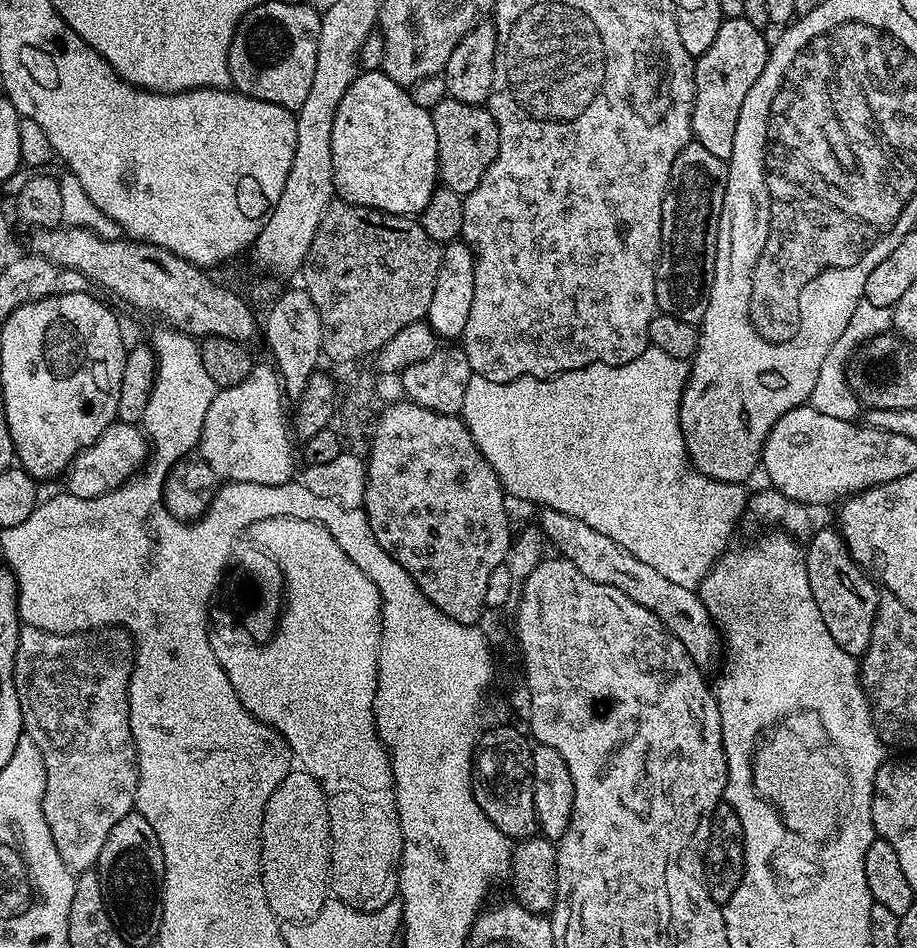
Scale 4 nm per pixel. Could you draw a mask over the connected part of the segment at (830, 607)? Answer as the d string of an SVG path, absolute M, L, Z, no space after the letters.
M835 527L819 528L811 533L804 552L808 585L818 610L822 610L822 622L826 622L826 630L830 630L832 641L842 646L846 654L859 658L870 646L881 593L876 592L871 578L864 573L867 571L850 554L843 534Z

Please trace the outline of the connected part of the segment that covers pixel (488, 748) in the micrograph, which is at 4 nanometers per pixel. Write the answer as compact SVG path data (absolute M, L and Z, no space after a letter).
M500 724L489 732L479 733L472 752L472 793L474 802L482 806L482 814L515 842L537 835L532 785L532 750L529 737L508 724Z

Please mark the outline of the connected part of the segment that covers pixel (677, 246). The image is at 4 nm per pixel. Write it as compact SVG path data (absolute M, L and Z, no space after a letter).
M689 142L681 150L672 167L672 177L662 202L662 230L660 231L660 261L656 263L656 307L665 316L682 318L682 322L699 325L710 302L710 290L716 269L716 235L728 185L728 166L714 158L706 146Z

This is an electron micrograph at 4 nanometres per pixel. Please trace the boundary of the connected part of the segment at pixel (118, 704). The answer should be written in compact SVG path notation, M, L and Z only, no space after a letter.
M27 626L21 627L20 630L12 677L16 683L18 702L22 706L24 731L34 742L34 746L42 750L42 762L46 762L46 794L42 798L42 814L46 818L46 826L50 826L50 834L54 838L54 846L62 862L66 862L66 866L74 874L95 869L96 859L98 854L102 854L102 846L106 846L106 838L110 830L114 830L114 826L122 822L122 818L126 818L126 814L130 814L136 807L136 787L140 766L136 763L136 739L132 736L128 717L128 679L132 677L133 663L134 644L129 633L124 630L100 630L95 634L47 632Z

